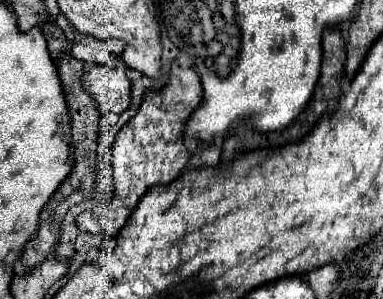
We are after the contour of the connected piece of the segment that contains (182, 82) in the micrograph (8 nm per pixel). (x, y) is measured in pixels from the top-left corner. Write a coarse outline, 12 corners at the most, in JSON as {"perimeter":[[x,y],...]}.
{"perimeter":[[173,63],[111,147],[113,197],[81,231],[115,237],[151,185],[189,159],[177,129],[201,103],[199,75]]}

